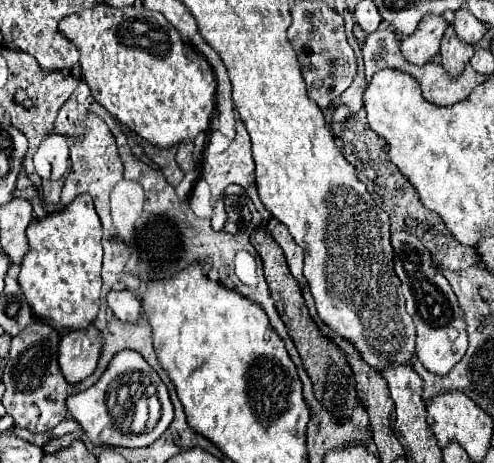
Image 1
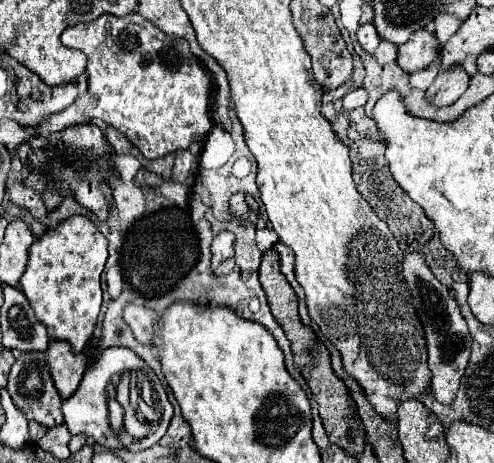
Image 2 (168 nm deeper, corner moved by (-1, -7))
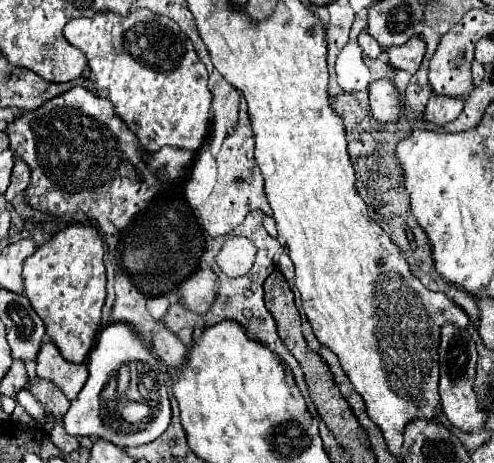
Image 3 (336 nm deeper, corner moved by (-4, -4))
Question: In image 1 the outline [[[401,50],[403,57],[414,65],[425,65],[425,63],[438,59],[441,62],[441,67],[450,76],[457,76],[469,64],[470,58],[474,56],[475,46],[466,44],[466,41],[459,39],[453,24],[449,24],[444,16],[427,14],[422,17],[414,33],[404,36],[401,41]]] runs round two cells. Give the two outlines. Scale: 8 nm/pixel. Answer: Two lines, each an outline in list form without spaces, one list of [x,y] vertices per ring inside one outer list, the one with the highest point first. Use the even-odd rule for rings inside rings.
[[[425,15],[414,33],[404,36],[402,39],[403,57],[418,66],[438,59],[442,38],[448,27],[449,23],[444,16]]]
[[[449,24],[442,38],[438,61],[450,76],[457,76],[464,67],[469,64],[474,56],[475,46],[466,44],[466,41],[458,38],[453,24]]]

